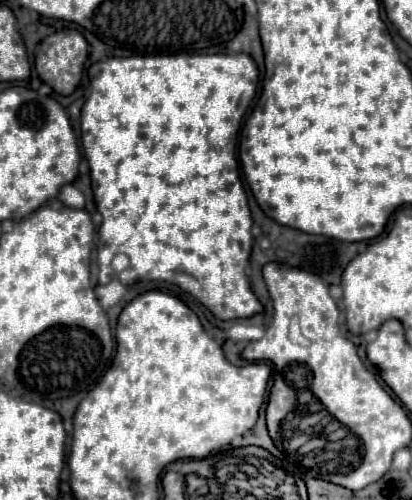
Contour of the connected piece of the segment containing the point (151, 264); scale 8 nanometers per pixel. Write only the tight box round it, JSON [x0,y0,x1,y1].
[82,53,264,321]

